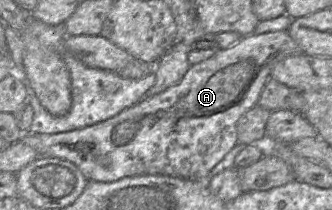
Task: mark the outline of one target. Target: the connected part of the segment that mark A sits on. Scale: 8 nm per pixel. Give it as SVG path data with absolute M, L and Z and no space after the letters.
M287 30L243 36L233 46L190 65L178 84L154 96L143 97L112 118L58 134L27 132L20 141L33 148L39 156L56 157L75 164L89 181L113 182L137 175L162 175L206 183L212 168L238 144L237 122L258 103L274 64L297 53L301 53L300 49Z

